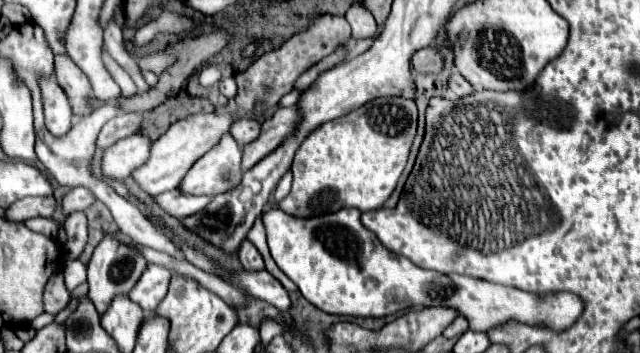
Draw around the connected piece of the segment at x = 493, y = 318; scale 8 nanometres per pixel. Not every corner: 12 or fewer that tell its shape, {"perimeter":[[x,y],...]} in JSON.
{"perimeter":[[358,209],[264,211],[276,265],[318,309],[450,307],[472,331],[568,329],[572,293],[440,275],[394,255]]}

